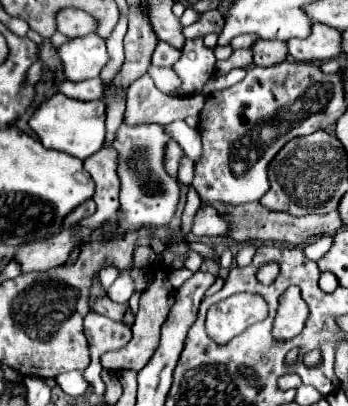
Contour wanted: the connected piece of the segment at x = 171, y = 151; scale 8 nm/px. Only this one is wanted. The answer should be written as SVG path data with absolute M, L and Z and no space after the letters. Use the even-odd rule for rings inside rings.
M171 140L169 146L167 146L167 150L165 150L165 168L167 168L169 174L177 174L181 158L183 158L181 146L175 140Z

